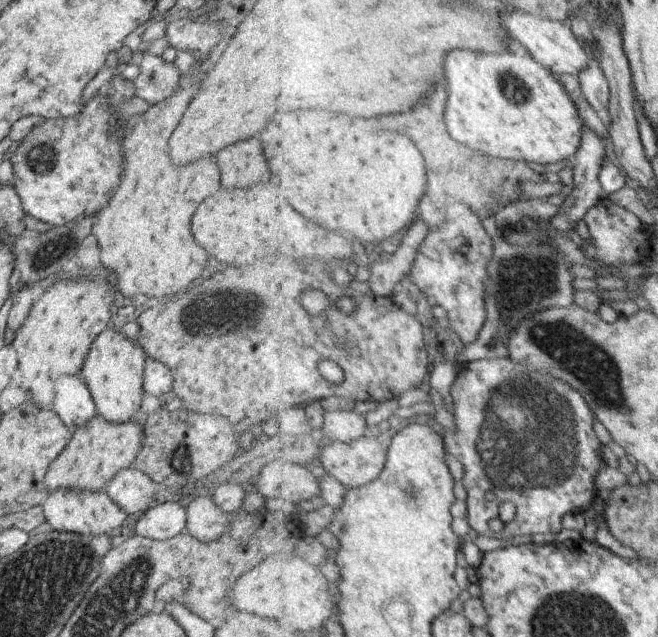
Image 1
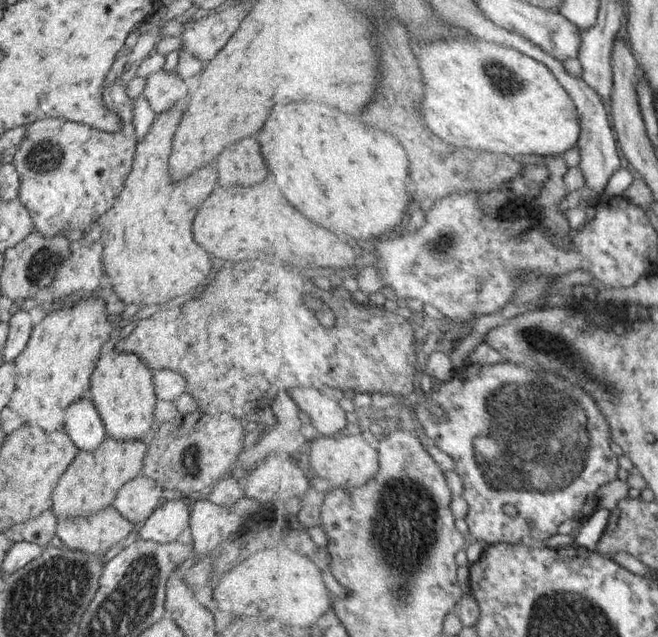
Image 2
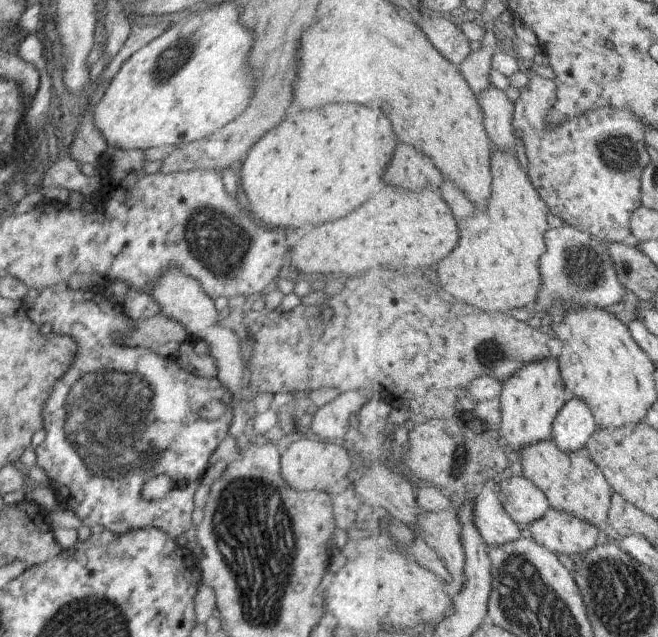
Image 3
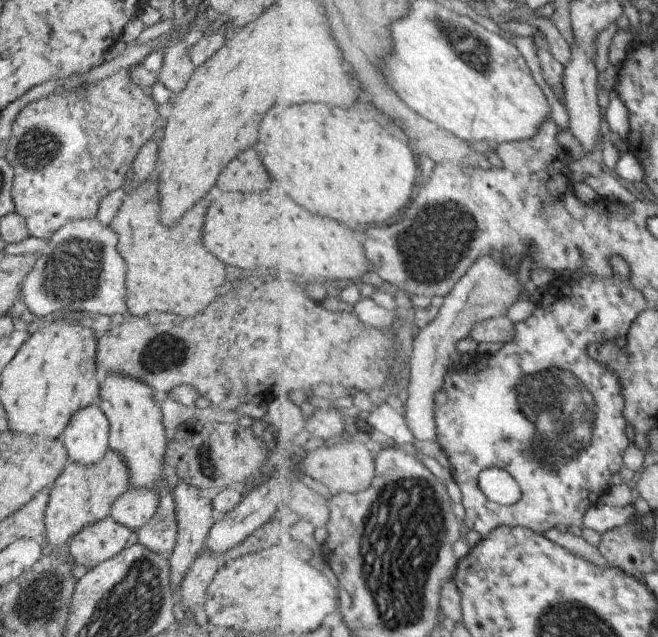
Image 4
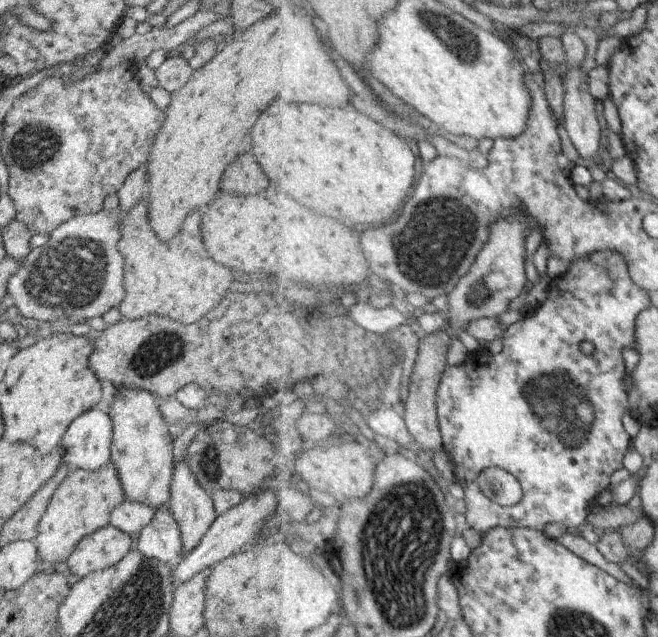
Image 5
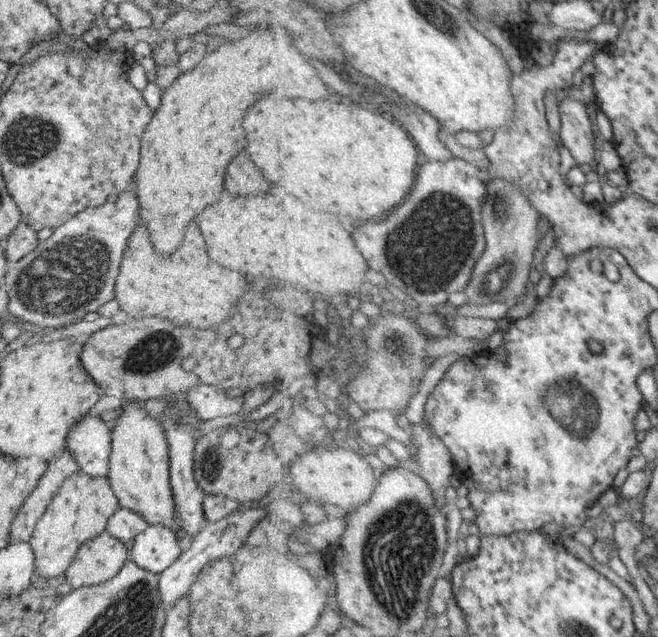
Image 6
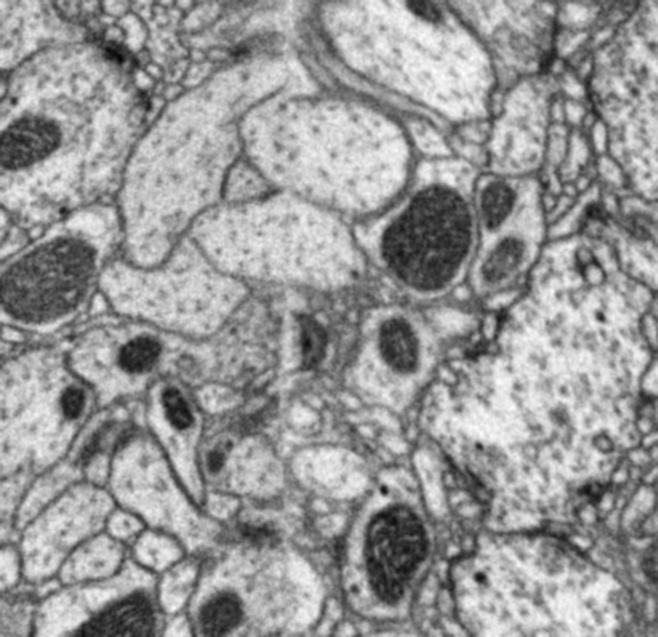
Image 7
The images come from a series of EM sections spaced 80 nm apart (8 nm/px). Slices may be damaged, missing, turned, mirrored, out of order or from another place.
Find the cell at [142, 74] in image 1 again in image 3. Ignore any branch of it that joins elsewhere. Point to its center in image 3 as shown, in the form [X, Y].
[498, 107]

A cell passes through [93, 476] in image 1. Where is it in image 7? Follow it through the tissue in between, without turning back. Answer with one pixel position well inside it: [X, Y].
[79, 513]

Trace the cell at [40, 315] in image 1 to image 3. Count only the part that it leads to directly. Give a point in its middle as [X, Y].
[600, 363]

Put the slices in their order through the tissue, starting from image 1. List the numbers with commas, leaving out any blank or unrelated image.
1, 2, 3, 4, 5, 6, 7

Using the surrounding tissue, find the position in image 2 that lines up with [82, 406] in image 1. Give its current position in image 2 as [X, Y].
[86, 418]

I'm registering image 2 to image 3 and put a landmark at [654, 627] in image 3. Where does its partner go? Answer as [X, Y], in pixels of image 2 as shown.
[13, 636]

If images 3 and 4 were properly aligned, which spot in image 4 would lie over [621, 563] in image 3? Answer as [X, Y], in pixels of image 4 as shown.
[36, 563]

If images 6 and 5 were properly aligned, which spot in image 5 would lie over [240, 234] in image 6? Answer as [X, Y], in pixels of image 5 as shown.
[235, 233]

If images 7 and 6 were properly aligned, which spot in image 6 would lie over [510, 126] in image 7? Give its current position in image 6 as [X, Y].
[509, 127]

